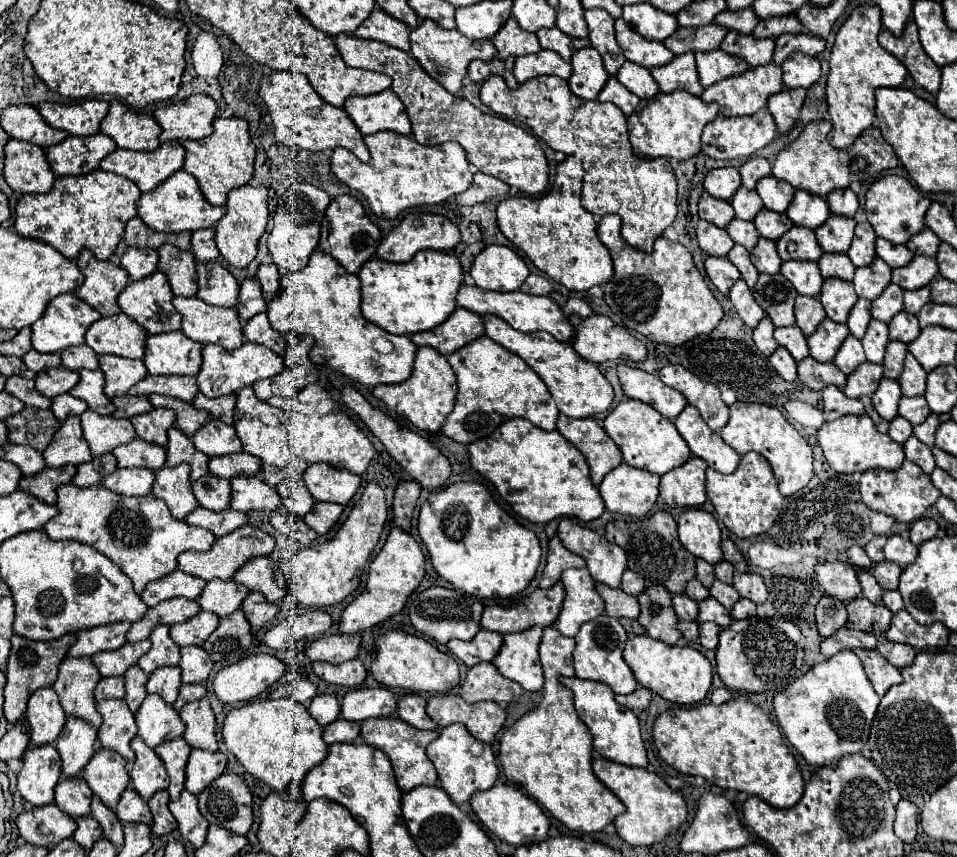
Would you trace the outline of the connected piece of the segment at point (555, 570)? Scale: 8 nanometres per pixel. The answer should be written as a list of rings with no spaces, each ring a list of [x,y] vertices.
[[[558,536],[550,538],[550,550],[548,550],[548,564],[544,568],[544,574],[542,574],[542,580],[540,580],[540,588],[546,590],[550,586],[554,586],[562,572],[568,570],[568,568],[584,568],[586,562],[582,556],[570,552],[568,548],[564,548],[564,544],[560,542]]]

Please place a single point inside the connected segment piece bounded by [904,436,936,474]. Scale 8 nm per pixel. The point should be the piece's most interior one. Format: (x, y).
(916, 452)

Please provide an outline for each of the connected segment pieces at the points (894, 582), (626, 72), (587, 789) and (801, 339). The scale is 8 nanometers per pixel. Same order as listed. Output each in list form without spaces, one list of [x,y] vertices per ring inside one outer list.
[[[880,562],[874,566],[874,578],[878,580],[878,584],[884,590],[896,590],[898,588],[898,580],[900,580],[900,572],[902,568],[894,562]]]
[[[628,60],[618,70],[616,78],[622,86],[626,86],[630,92],[640,96],[642,100],[650,100],[658,94],[658,84],[656,84],[656,80],[652,80],[650,70],[640,68],[638,64],[630,64]]]
[[[548,626],[542,634],[542,644],[540,644],[540,662],[544,668],[544,694],[540,704],[526,712],[514,726],[506,728],[502,738],[500,738],[500,762],[504,768],[504,774],[510,782],[522,784],[524,790],[536,798],[556,820],[560,820],[564,826],[570,830],[578,832],[600,832],[604,826],[608,826],[616,816],[620,816],[626,808],[624,804],[596,778],[592,772],[592,734],[586,728],[586,724],[578,718],[574,710],[574,694],[570,688],[566,688],[560,677],[573,677],[575,670],[573,667],[572,655],[574,652],[574,638],[560,634],[554,626]]]
[[[790,326],[790,328],[776,328],[774,330],[774,338],[780,346],[784,346],[796,362],[804,360],[808,356],[808,344],[806,344],[806,336],[802,334],[802,330],[798,326]]]

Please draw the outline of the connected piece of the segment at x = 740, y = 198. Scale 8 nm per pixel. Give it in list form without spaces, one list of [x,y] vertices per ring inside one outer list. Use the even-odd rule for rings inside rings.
[[[744,186],[738,188],[738,192],[730,200],[730,204],[736,212],[736,218],[740,218],[740,220],[754,220],[754,216],[764,208],[760,196],[754,190],[746,190]]]

